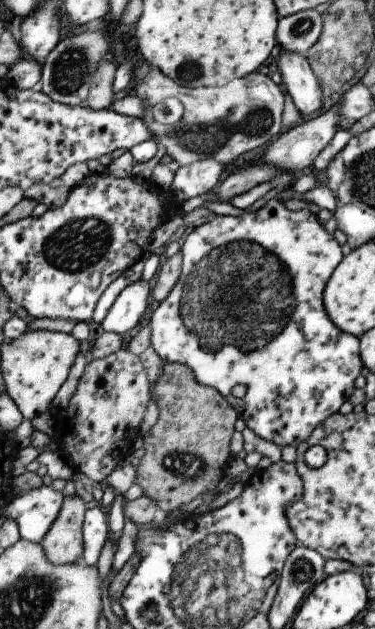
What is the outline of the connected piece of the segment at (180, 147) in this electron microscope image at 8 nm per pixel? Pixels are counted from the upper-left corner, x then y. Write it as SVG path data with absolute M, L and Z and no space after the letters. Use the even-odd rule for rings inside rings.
M138 56L138 62L133 70L133 79L130 92L143 98L147 102L144 116L147 128L153 134L153 140L158 148L165 147L166 154L175 160L180 167L193 162L193 140L195 138L195 160L215 159L219 164L226 166L241 154L249 153L271 140L283 128L283 109L285 104L285 91L281 85L275 84L270 76L263 73L249 74L243 78L232 80L222 87L197 87L178 85L165 76L159 68L147 64ZM165 98L179 98L178 110L183 114L179 120L179 136L177 124L159 124L151 118L151 106L165 100Z

